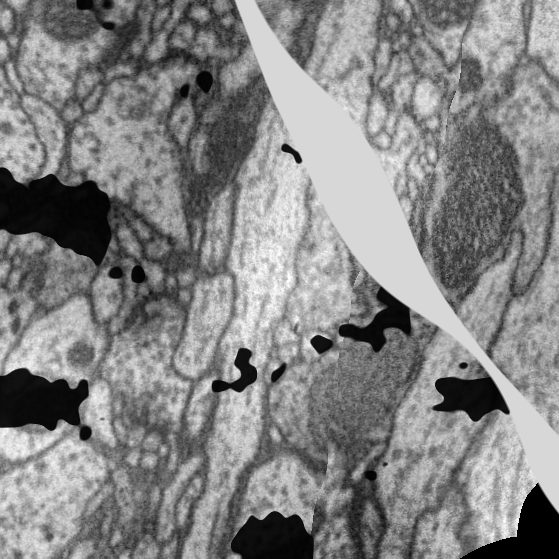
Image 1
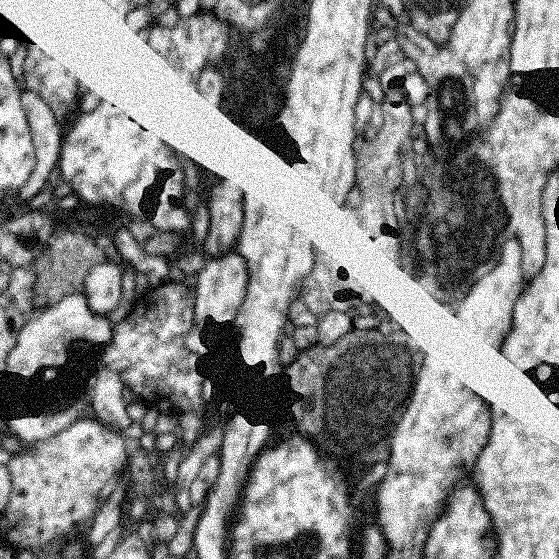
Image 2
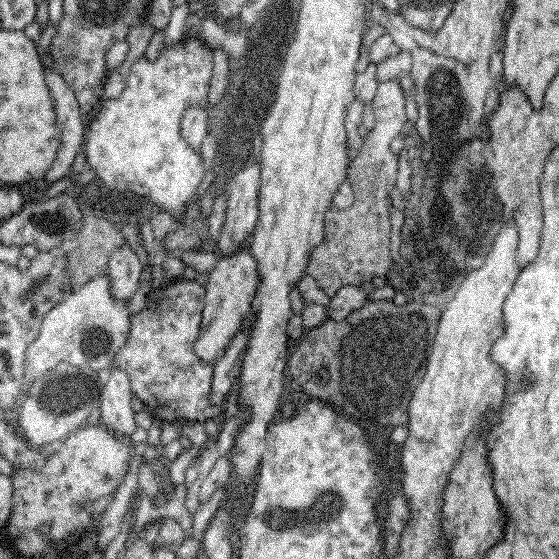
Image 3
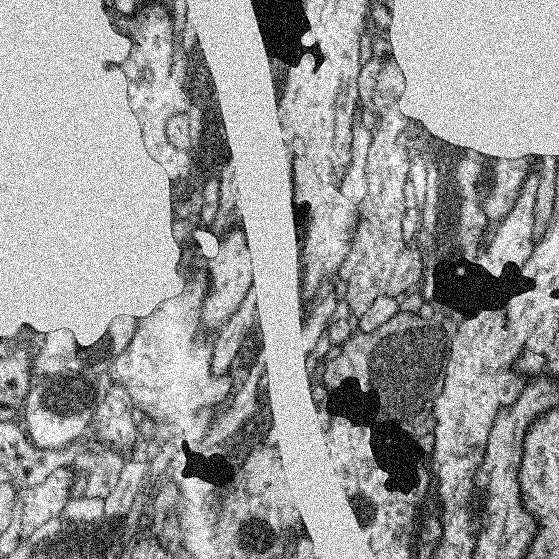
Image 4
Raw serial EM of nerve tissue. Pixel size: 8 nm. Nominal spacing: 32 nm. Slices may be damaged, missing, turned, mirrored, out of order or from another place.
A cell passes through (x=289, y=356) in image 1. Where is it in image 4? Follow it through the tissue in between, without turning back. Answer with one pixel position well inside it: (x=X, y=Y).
(x=340, y=331)

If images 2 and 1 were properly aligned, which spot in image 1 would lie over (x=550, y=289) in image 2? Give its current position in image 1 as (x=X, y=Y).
(x=546, y=284)

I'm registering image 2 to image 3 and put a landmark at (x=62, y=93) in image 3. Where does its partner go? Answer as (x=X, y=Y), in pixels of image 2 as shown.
(x=38, y=109)

